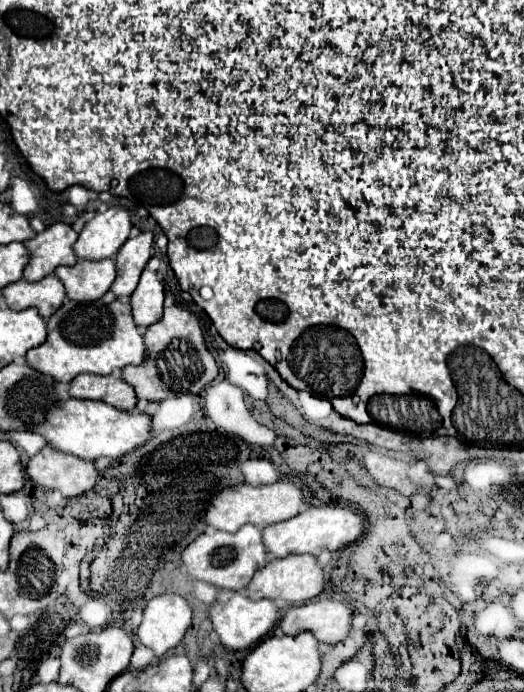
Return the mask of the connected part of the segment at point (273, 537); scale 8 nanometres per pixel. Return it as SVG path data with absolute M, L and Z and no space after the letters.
M310 506L298 516L276 522L262 530L262 538L266 550L272 558L286 558L288 554L314 554L318 556L322 550L342 550L356 542L364 532L364 520L344 506Z

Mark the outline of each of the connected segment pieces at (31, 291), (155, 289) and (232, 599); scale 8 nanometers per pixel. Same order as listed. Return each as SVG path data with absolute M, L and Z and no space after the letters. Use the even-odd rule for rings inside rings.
M50 274L38 282L18 280L12 286L6 286L4 298L10 310L24 310L34 306L38 308L40 316L48 320L64 302L66 292L60 278L56 278L56 274Z
M144 270L138 288L132 292L132 314L138 326L152 326L162 318L164 284L152 270Z
M220 590L216 602L212 604L210 614L212 614L214 632L218 634L220 642L232 650L242 650L242 648L248 648L248 646L260 642L280 622L278 608L272 600L256 600L254 602L246 594L236 592L236 590Z

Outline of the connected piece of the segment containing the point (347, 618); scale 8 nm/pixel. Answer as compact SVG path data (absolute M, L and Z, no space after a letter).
M312 600L290 608L282 618L280 628L288 636L312 632L320 642L336 644L348 636L348 630L352 628L352 616L354 612L342 602Z

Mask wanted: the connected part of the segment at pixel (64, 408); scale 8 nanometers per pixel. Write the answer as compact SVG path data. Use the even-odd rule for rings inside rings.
M60 400L56 408L46 414L44 424L36 426L34 432L42 434L50 446L60 452L74 454L82 460L94 462L96 458L120 458L136 446L144 444L152 434L152 416L144 412L116 410L110 404L94 400Z

